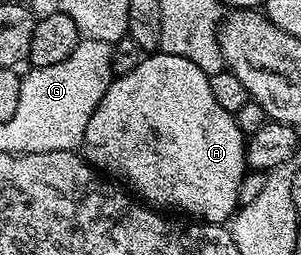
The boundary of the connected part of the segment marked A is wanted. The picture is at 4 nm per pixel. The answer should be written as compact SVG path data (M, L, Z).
M154 51L149 55L143 56L142 62L132 71L115 76L113 80L111 80L108 91L104 95L104 99L100 99L96 111L92 111L92 115L88 119L86 140L84 142L84 150L86 149L84 157L89 164L94 166L95 170L101 171L103 174L111 173L111 175L106 174L111 178L119 177L119 179L114 179L121 182L127 190L137 194L147 206L157 207L162 211L174 211L170 209L179 209L182 213L191 213L191 215L194 216L191 218L197 219L199 222L208 225L220 225L229 222L234 214L238 212L240 208L238 203L240 183L244 179L246 172L248 172L246 163L247 138L244 136L244 133L242 137L242 129L234 121L237 121L235 114L224 111L224 107L220 107L220 103L216 103L216 99L212 95L209 76L203 69L196 67L196 63L192 63L180 55Z

